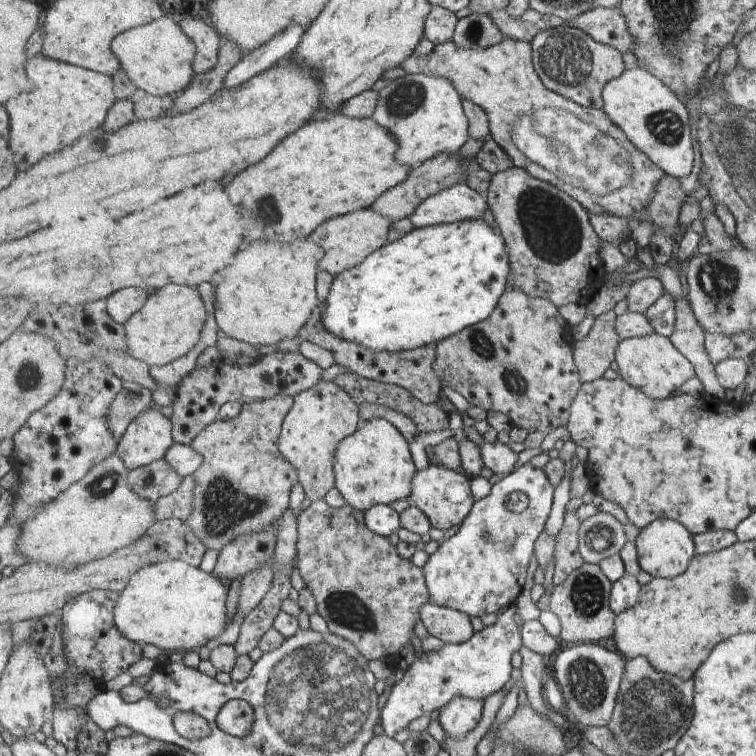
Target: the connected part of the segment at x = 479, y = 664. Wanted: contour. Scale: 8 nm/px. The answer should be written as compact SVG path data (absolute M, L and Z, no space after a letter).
M515 604L501 609L496 614L495 623L476 632L467 642L461 644L444 643L442 649L424 652L418 659L415 659L402 679L390 686L390 695L381 713L380 733L393 738L397 732L401 732L402 728L405 730L413 720L426 714L430 715L433 710L441 712L444 707L459 696L484 700L487 696L499 692L509 680L512 680L513 664L511 664L511 658L524 645L522 629L519 630L519 626L513 622L515 609Z

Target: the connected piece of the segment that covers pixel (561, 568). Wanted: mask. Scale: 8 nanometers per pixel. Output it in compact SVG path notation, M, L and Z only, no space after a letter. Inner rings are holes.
M575 513L567 514L562 530L557 534L557 571L556 584L565 582L572 572L581 568L586 562L580 551L579 518Z

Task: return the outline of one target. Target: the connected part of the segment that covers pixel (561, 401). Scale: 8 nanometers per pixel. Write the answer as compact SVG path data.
M509 286L503 293L497 308L489 315L489 318L437 344L436 373L443 385L454 391L456 390L471 406L483 408L487 413L497 411L509 415L513 425L525 428L530 435L533 435L534 432L549 434L553 428L568 424L568 420L572 416L572 404L576 401L583 383L580 379L580 368L577 366L576 360L573 360L573 344L569 344L569 340L565 336L573 336L573 334L569 334L569 330L567 330L567 322L565 322L565 318L561 314L560 307L548 298L532 297L524 290Z

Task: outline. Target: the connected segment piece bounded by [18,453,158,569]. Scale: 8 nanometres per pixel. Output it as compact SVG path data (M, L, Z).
M118 453L94 466L79 482L70 486L55 501L45 505L31 520L27 520L22 525L22 536L18 542L22 554L30 562L63 565L66 569L70 569L86 562L105 558L139 540L158 520L157 503L139 496L133 490L129 482L130 472L131 470Z

